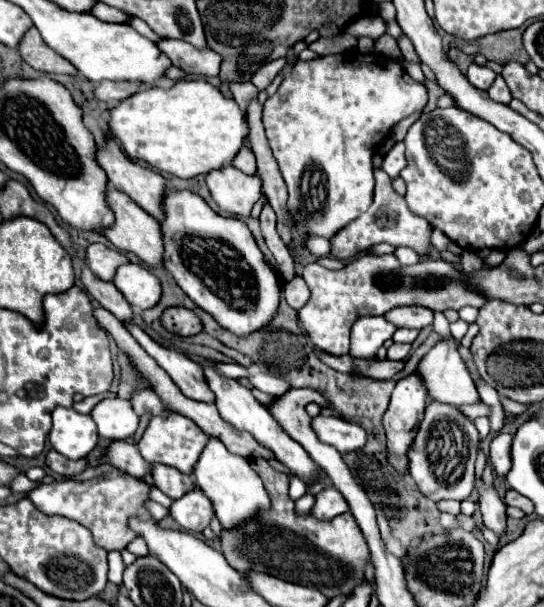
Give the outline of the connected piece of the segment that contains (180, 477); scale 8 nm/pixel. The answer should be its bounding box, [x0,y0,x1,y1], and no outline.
[152,463,194,501]

